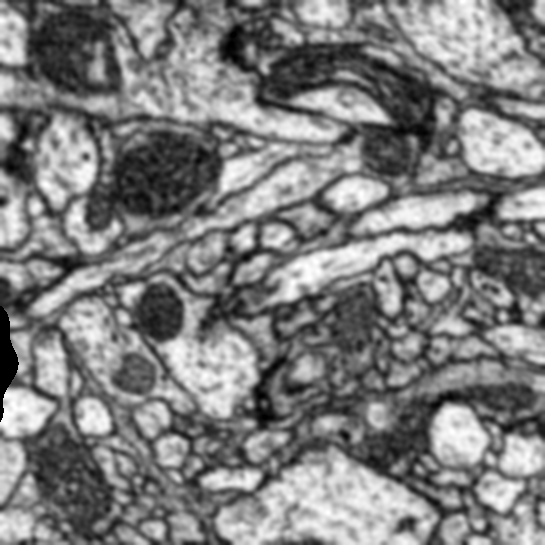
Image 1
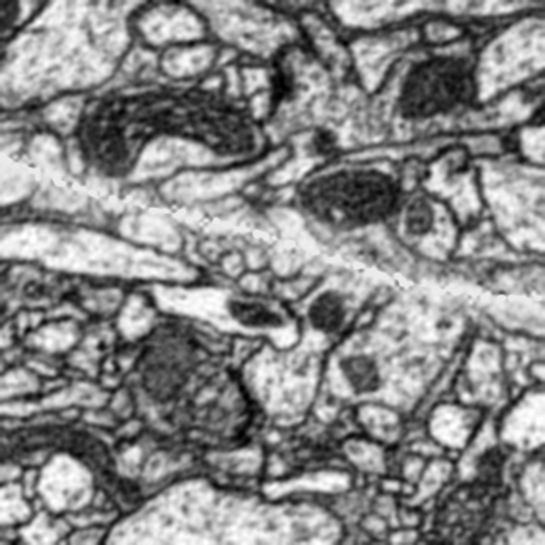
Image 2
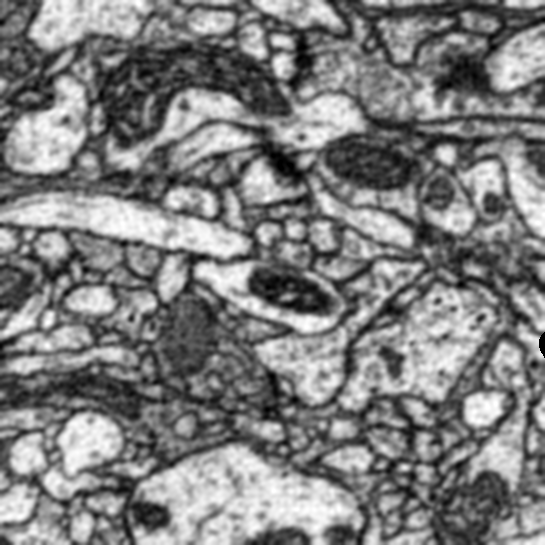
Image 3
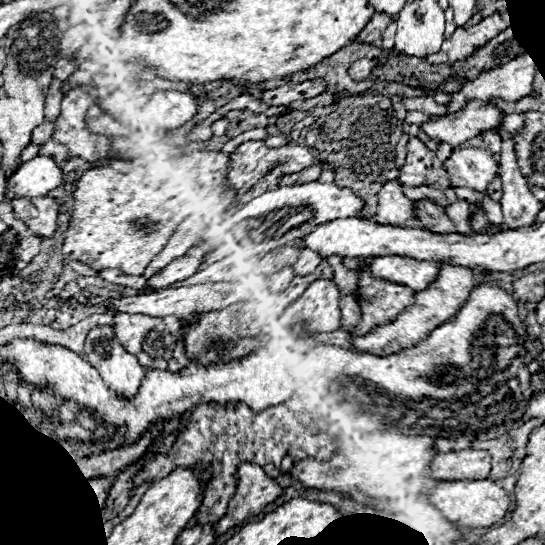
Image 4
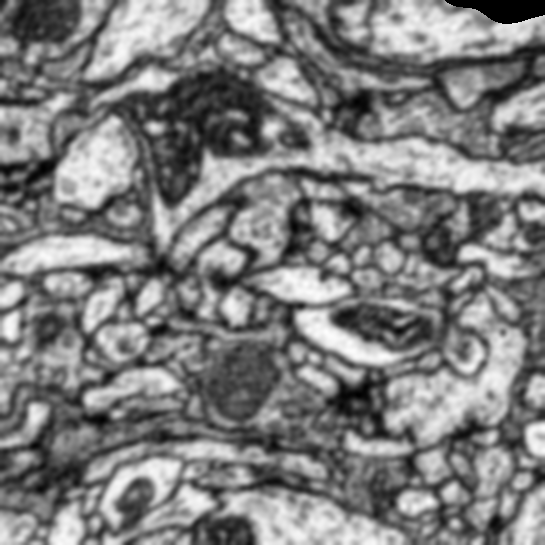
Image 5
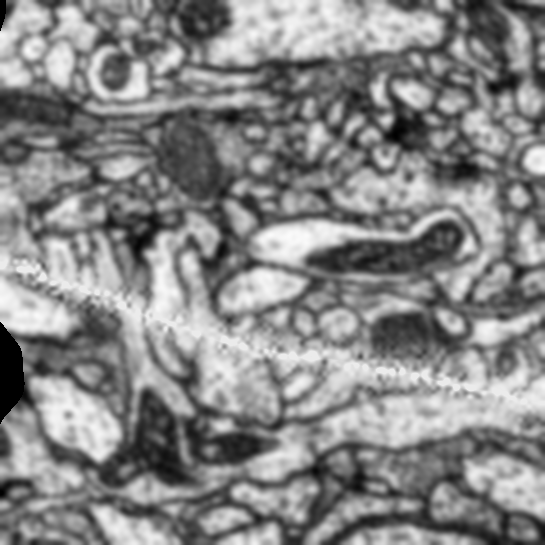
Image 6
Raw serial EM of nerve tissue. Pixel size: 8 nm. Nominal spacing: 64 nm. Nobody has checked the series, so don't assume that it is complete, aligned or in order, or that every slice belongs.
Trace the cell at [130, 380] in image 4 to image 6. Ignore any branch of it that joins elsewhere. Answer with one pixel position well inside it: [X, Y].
[509, 372]

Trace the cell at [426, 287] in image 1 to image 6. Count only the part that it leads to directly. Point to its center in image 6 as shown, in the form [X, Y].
[85, 209]

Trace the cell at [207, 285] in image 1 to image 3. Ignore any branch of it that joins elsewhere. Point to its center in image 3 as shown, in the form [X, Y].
[332, 268]

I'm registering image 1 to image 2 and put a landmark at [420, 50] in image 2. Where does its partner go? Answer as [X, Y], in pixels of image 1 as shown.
[94, 15]

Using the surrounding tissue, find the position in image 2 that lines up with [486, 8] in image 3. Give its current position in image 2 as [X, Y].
[459, 18]

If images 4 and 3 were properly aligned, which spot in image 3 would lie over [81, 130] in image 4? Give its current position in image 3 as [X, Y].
[442, 437]

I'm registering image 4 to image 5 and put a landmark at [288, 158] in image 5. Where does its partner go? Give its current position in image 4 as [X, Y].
[369, 368]

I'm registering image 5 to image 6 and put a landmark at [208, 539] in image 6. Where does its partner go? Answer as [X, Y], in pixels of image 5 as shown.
[225, 28]

